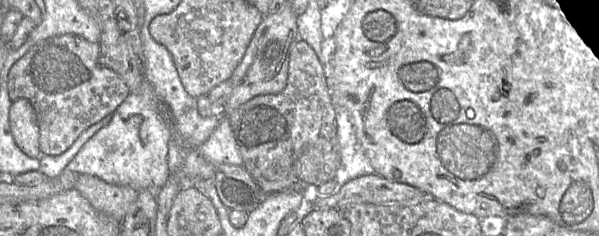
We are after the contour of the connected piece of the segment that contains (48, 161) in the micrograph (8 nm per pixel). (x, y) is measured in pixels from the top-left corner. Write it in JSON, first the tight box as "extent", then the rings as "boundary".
{"extent":[38,118,109,178],"boundary":[[[103,118],[99,122],[91,125],[84,132],[82,132],[79,137],[73,142],[73,144],[60,155],[44,155],[38,158],[40,167],[39,171],[42,172],[47,178],[53,178],[60,175],[69,162],[74,158],[74,156],[79,152],[81,147],[100,129],[102,125],[107,123],[109,119]]]}

